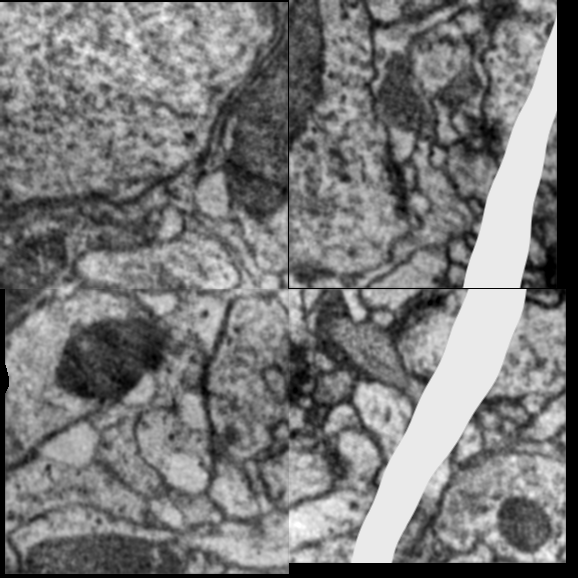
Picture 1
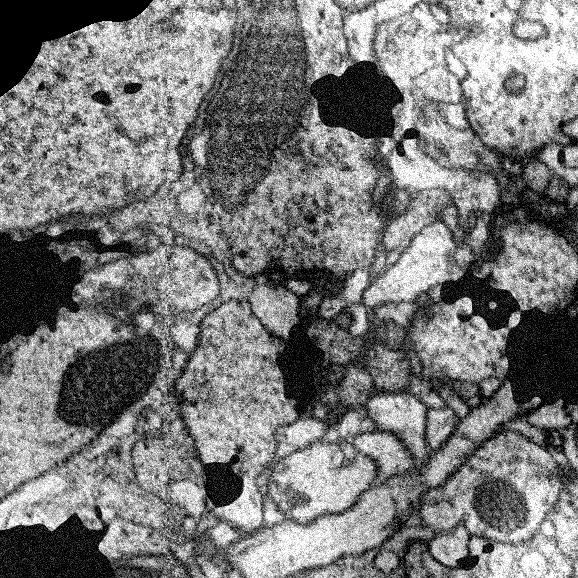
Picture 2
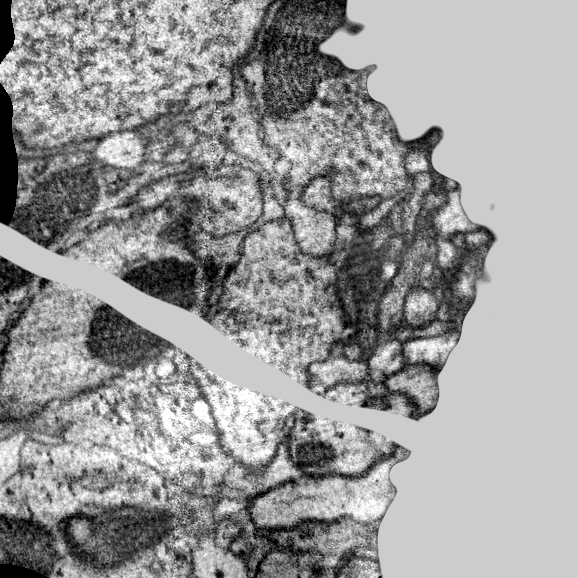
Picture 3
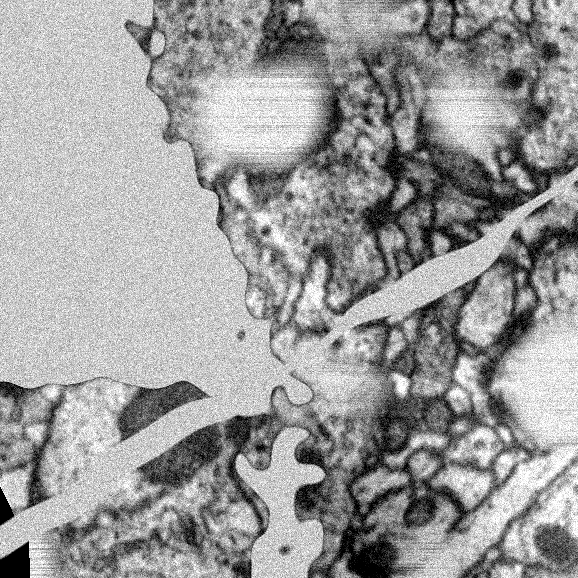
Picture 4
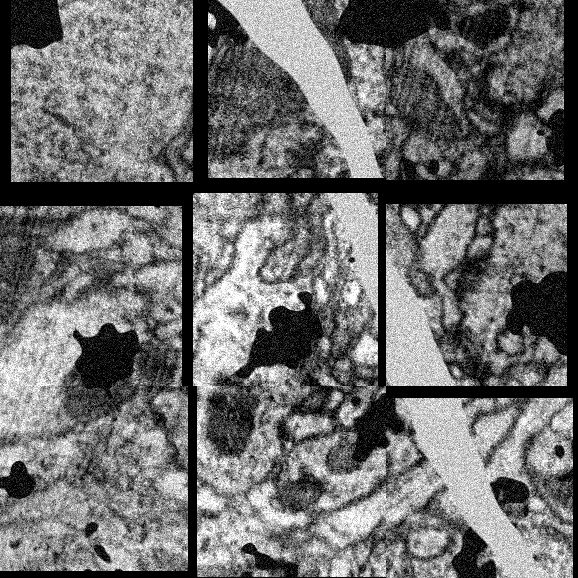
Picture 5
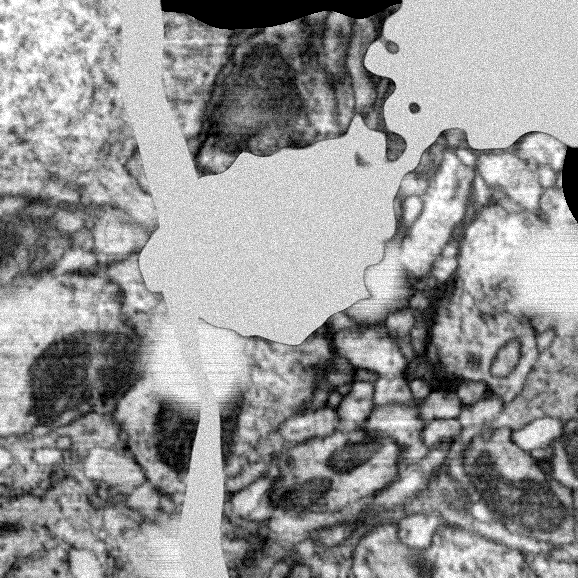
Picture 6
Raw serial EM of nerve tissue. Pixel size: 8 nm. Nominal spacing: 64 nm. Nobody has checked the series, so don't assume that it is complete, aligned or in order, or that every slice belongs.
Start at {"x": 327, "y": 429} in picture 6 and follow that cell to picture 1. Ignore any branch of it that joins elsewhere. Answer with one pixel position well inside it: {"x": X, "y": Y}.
{"x": 290, "y": 420}

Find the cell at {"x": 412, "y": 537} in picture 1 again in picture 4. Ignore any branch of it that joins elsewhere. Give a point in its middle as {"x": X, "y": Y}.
{"x": 481, "y": 446}

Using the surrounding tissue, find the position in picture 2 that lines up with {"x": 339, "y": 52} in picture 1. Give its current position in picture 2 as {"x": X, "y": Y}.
{"x": 318, "y": 54}

